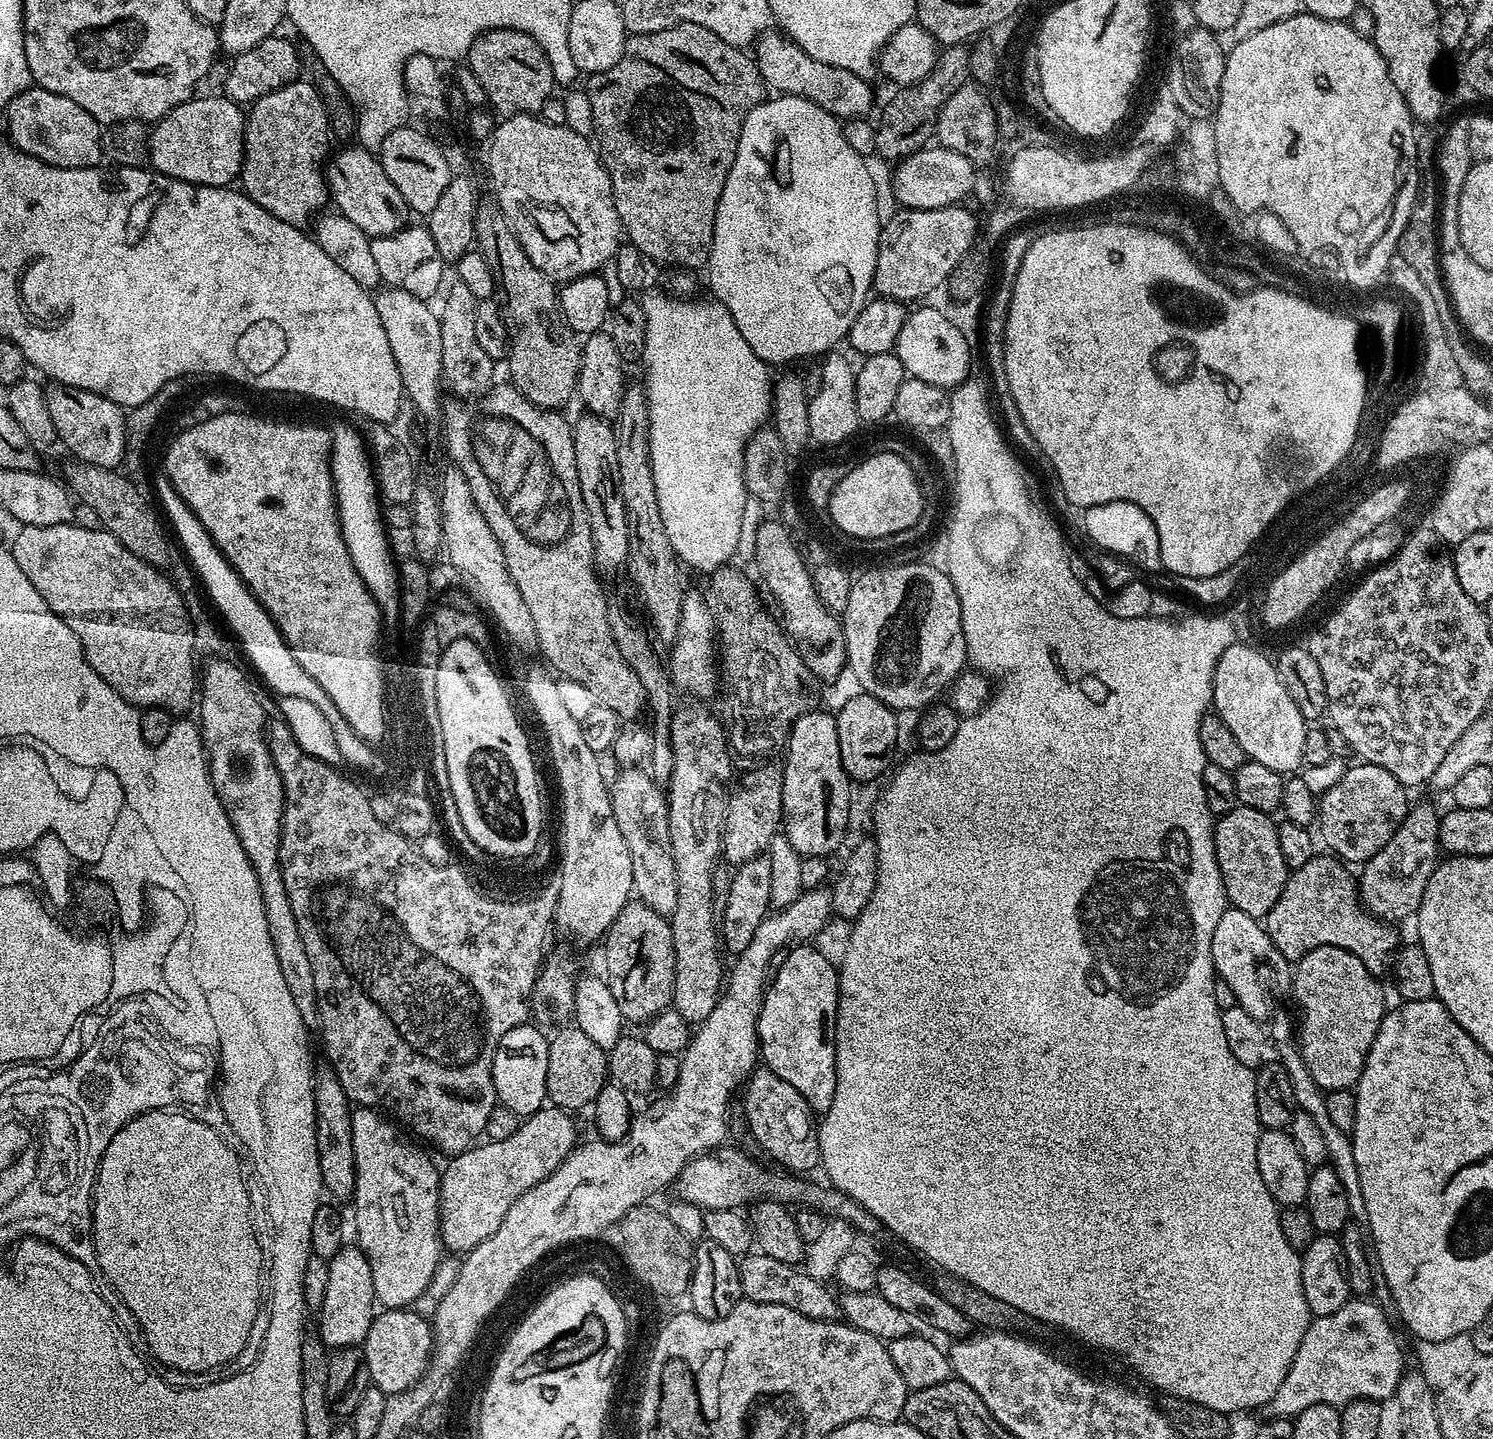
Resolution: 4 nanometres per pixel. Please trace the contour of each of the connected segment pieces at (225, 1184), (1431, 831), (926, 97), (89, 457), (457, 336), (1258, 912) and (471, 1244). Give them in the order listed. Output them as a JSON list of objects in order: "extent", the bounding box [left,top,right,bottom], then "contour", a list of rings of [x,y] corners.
[{"extent":[92,1110,262,1372],"contour":[[[153,1110],[143,1112],[141,1116],[135,1116],[133,1120],[126,1121],[118,1130],[118,1134],[114,1134],[114,1138],[110,1138],[110,1142],[100,1159],[100,1166],[96,1169],[96,1186],[92,1202],[92,1241],[94,1242],[94,1250],[96,1251],[96,1261],[100,1267],[99,1275],[101,1277],[105,1276],[112,1283],[113,1290],[124,1299],[125,1306],[132,1311],[133,1318],[140,1323],[140,1328],[144,1331],[144,1340],[148,1343],[149,1350],[166,1367],[177,1368],[180,1372],[212,1372],[215,1368],[220,1368],[223,1364],[230,1363],[247,1346],[248,1339],[252,1336],[252,1327],[256,1324],[256,1315],[259,1312],[261,1315],[262,1312],[262,1306],[256,1300],[256,1264],[260,1264],[260,1256],[256,1253],[256,1244],[252,1244],[251,1234],[248,1233],[248,1200],[244,1200],[244,1188],[240,1188],[240,1176],[236,1176],[236,1167],[241,1164],[242,1160],[240,1156],[236,1156],[235,1150],[223,1140],[224,1138],[221,1133],[215,1132],[206,1122],[197,1120],[195,1115],[185,1114],[180,1110]]]},{"extent":[1358,804,1440,922],"contour":[[[1424,804],[1420,806],[1413,805],[1407,815],[1404,816],[1403,822],[1400,823],[1398,830],[1391,838],[1390,842],[1374,855],[1368,861],[1363,863],[1362,874],[1358,876],[1358,891],[1361,897],[1361,903],[1365,909],[1372,913],[1377,919],[1385,922],[1397,922],[1406,917],[1408,919],[1415,915],[1420,908],[1422,894],[1425,893],[1427,882],[1430,874],[1436,868],[1440,856],[1440,819],[1438,812]]]},{"extent":[875,46,970,162],"contour":[[[948,46],[939,53],[936,65],[931,74],[922,78],[917,84],[910,84],[896,90],[888,100],[888,105],[880,112],[880,120],[875,121],[879,158],[899,162],[910,154],[929,147],[936,135],[936,123],[942,106],[962,85],[969,83],[970,75],[969,49],[964,46]]]},{"extent":[44,383,128,469],"contour":[[[49,383],[44,388],[46,406],[54,422],[56,439],[65,444],[77,461],[90,466],[119,469],[128,451],[128,425],[125,409],[110,402],[110,398],[94,394],[90,390],[75,388],[69,384]]]},{"extent":[438,282,494,398],"contour":[[[456,282],[453,285],[453,288],[448,292],[448,297],[444,300],[444,309],[439,309],[438,312],[440,329],[442,330],[442,370],[444,371],[442,380],[447,391],[449,388],[456,395],[456,398],[464,398],[460,396],[479,398],[489,388],[493,387],[492,368],[494,368],[494,361],[490,358],[490,354],[486,354],[486,350],[482,350],[474,331],[474,318],[478,315],[478,310],[476,309],[478,301],[474,298],[474,294],[470,294],[470,290],[466,290],[464,284]]]},{"extent":[1214,806,1290,918],"contour":[[[1237,806],[1215,821],[1214,850],[1222,874],[1224,893],[1233,908],[1257,918],[1267,916],[1282,894],[1290,875],[1286,858],[1278,846],[1278,824],[1266,812]]]},{"extent":[440,1106,577,1254],"contour":[[[545,1106],[533,1116],[527,1117],[521,1123],[514,1135],[506,1138],[506,1142],[488,1140],[477,1143],[467,1152],[459,1152],[447,1161],[448,1169],[443,1169],[440,1178],[440,1238],[443,1247],[452,1254],[467,1254],[477,1248],[498,1226],[502,1226],[502,1218],[510,1210],[510,1206],[526,1190],[538,1186],[554,1169],[571,1154],[572,1149],[577,1147],[576,1124],[571,1120],[565,1109],[555,1106]]]}]

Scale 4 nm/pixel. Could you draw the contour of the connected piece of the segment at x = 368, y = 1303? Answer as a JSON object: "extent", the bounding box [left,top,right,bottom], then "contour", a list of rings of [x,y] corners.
{"extent":[318,1246,378,1350],"contour":[[[345,1246],[327,1263],[329,1278],[325,1301],[318,1311],[320,1317],[318,1335],[329,1349],[352,1350],[363,1345],[372,1325],[373,1315],[378,1308],[374,1294],[374,1278],[370,1274],[370,1262],[359,1246]]]}

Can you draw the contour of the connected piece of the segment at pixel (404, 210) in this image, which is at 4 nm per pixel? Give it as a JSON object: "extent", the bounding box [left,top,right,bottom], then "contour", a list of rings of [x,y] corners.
{"extent":[326,146,410,237],"contour":[[[359,146],[344,148],[326,164],[328,194],[335,211],[354,222],[368,237],[389,236],[409,227],[410,209],[407,202],[394,190],[394,182],[386,178],[375,151]]]}

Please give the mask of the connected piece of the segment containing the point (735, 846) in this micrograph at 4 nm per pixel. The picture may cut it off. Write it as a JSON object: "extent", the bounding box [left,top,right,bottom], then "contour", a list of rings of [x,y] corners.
{"extent":[722,762,784,866],"contour":[[[760,762],[757,768],[752,768],[740,781],[735,781],[736,789],[731,789],[728,796],[728,813],[724,816],[724,843],[722,856],[729,860],[732,866],[739,866],[750,862],[756,856],[767,853],[770,842],[781,831],[784,819],[784,807],[782,806],[782,782],[784,781],[784,769],[779,763]]]}

